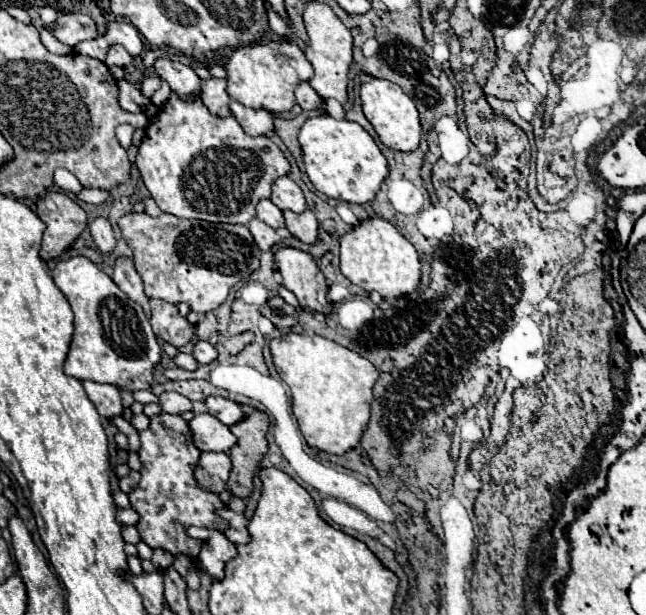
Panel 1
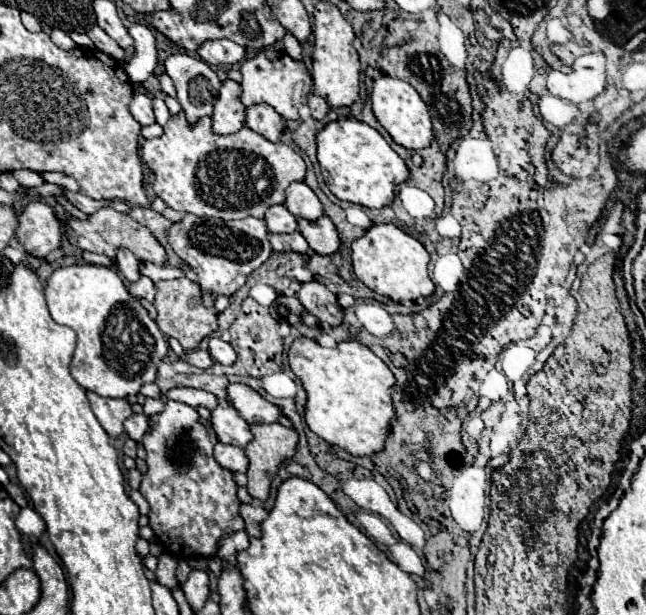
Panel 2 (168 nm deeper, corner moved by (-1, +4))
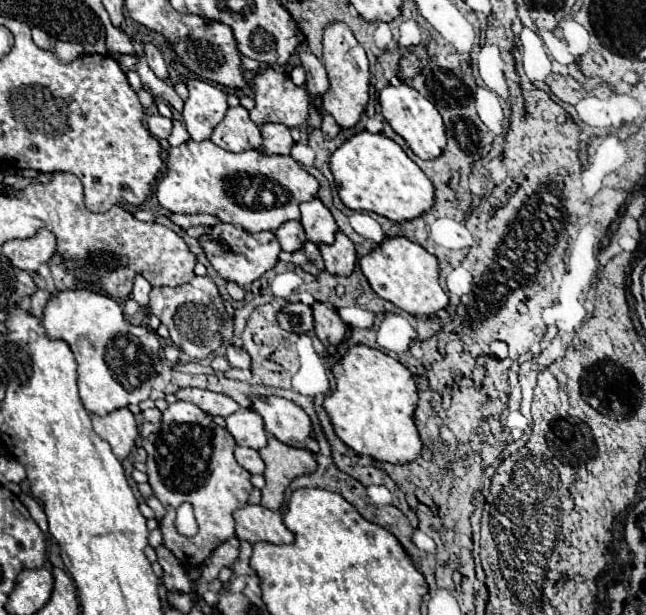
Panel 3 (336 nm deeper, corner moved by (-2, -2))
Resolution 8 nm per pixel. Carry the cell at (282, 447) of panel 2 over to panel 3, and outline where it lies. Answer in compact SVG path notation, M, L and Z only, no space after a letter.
M269 437L267 445L259 449L259 455L265 461L265 487L261 489L261 505L277 511L283 503L283 491L287 485L295 477L315 471L315 459L311 451L281 443L275 437Z

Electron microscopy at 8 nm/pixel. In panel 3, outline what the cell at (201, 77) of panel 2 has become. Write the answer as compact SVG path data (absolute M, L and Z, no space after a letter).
M197 77L185 79L189 97L183 105L183 121L193 141L205 141L211 137L215 125L227 111L227 95L219 85L207 83Z

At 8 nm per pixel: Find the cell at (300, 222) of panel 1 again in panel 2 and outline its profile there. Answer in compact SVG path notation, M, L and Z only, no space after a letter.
M322 217L322 219L314 221L314 223L298 219L298 225L300 225L300 233L304 235L308 245L316 253L320 253L320 255L334 255L340 249L338 229L334 227L334 223L328 217Z

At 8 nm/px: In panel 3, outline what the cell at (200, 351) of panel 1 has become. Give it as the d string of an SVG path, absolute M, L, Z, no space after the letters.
M229 345L229 347L227 347L227 351L225 351L225 357L227 357L227 361L231 363L231 367L247 369L247 367L251 365L249 355L247 355L241 347L233 347L233 345Z

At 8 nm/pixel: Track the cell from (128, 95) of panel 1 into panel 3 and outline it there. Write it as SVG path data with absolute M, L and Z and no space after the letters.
M149 115L147 117L147 127L155 137L165 139L171 133L171 119L165 119L161 115Z

